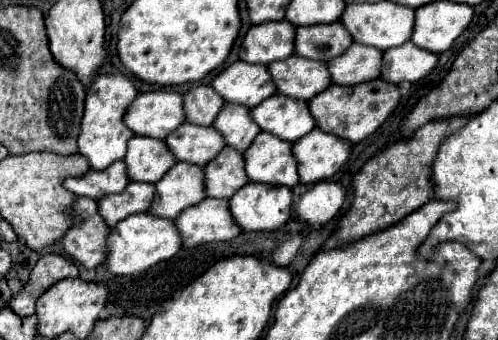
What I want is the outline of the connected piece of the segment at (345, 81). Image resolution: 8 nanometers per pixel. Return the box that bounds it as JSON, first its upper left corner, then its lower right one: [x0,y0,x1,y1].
[326,43,382,85]

